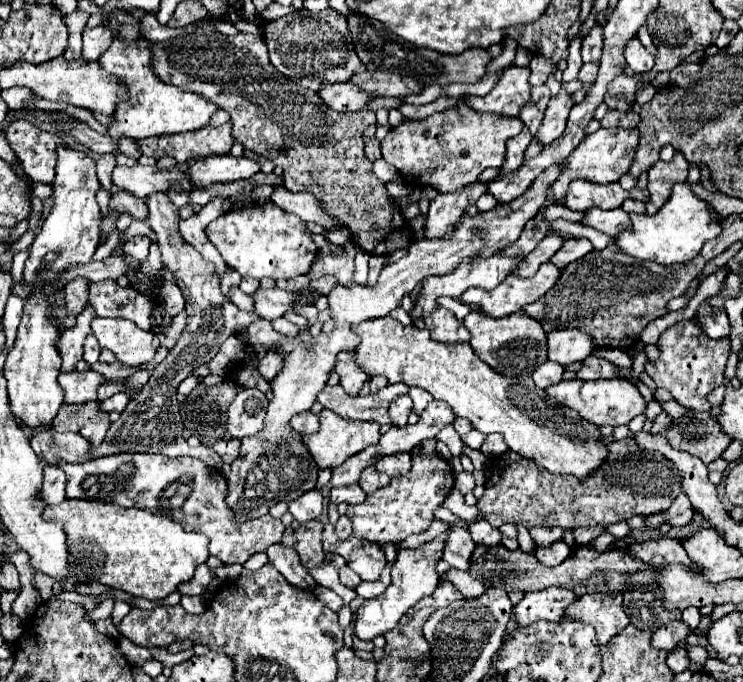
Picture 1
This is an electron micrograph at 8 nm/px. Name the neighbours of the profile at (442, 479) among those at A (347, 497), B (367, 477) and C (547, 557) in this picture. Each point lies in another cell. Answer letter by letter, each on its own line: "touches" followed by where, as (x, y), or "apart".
A: touches (360, 503)
B: touches (379, 488)
C: apart

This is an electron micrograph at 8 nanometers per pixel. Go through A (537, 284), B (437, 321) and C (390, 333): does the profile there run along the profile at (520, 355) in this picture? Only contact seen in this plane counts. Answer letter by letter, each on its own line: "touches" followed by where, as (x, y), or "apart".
A: touches (499, 316)
B: touches (466, 330)
C: touches (491, 366)

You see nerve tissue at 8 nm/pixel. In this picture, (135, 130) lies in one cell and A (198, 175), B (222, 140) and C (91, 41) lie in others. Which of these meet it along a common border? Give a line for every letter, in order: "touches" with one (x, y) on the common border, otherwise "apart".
A: apart
B: touches (173, 133)
C: touches (106, 49)

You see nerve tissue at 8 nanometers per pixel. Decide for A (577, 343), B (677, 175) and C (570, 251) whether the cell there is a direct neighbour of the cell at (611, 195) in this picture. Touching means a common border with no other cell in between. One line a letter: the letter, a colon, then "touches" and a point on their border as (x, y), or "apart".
A: apart
B: touches (649, 195)
C: apart

